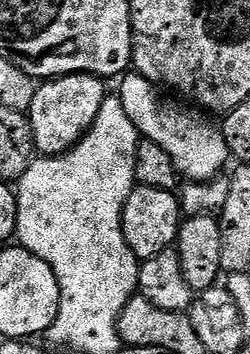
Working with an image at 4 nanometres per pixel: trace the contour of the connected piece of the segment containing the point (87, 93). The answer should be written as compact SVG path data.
M71 73L68 77L45 80L37 88L30 120L32 140L43 156L56 157L60 153L66 153L83 139L85 133L91 129L94 119L98 119L98 111L106 96L104 85L101 78L93 77L90 73Z

